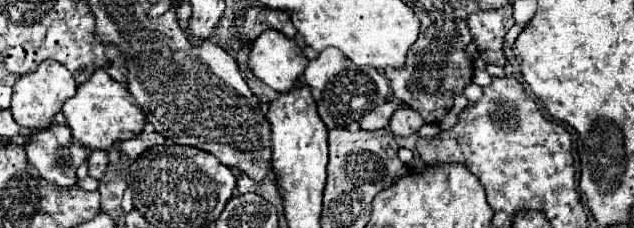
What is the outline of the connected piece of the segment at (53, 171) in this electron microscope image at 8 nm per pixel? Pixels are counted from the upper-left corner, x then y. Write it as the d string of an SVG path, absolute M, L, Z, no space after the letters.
M55 122L49 128L35 130L31 134L31 138L27 140L25 150L27 150L29 164L33 164L45 180L51 180L51 182L55 182L59 186L71 186L71 184L75 184L77 182L75 172L77 172L77 168L89 156L89 150L83 148L83 144L75 142L75 138L71 134L71 128L67 124L55 124Z

